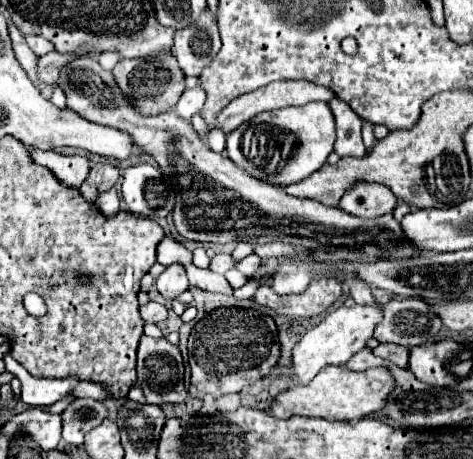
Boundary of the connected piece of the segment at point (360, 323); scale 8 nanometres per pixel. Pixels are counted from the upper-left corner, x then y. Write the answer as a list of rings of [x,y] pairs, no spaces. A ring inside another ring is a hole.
[[[379,304],[371,306],[341,306],[327,314],[317,326],[307,330],[307,334],[293,348],[293,378],[297,384],[309,384],[323,368],[345,364],[355,352],[365,348],[365,342],[373,336],[375,324],[381,320]]]

